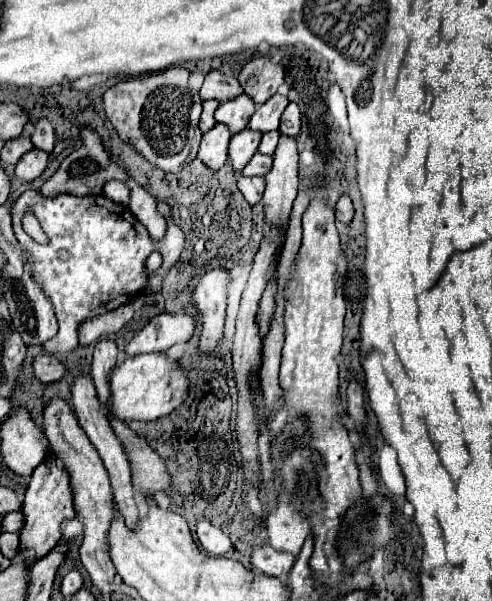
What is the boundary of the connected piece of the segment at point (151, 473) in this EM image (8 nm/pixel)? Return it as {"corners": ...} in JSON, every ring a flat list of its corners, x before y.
{"corners":[[111,421,113,431,121,439,129,461,135,481,139,483,139,489,143,495,155,495,157,491,163,491,169,487,169,475,165,471,165,461,147,445,145,439,137,437,125,423]]}

